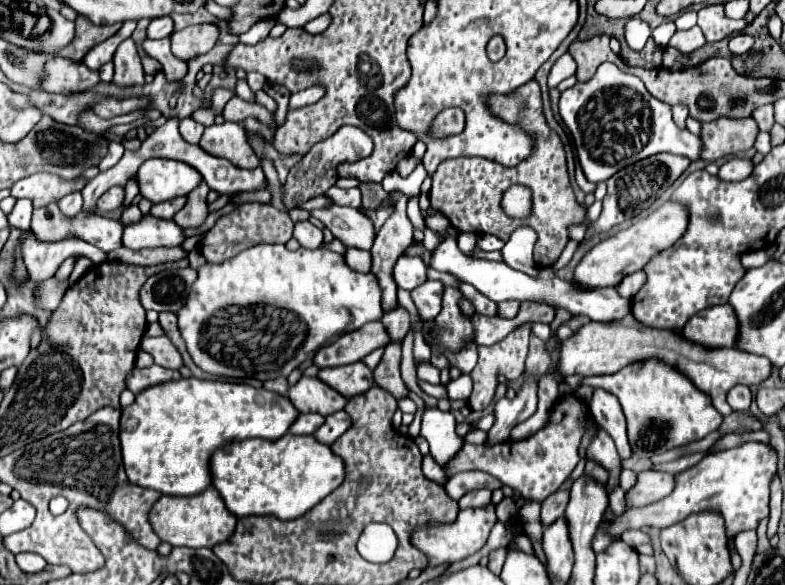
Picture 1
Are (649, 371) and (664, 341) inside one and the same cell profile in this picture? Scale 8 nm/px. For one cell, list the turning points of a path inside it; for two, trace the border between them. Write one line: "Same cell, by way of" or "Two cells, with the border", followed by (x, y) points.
Two cells, with the border (610, 375), (633, 363), (656, 360), (656, 362), (662, 362), (662, 364), (676, 369), (679, 373), (690, 379)

